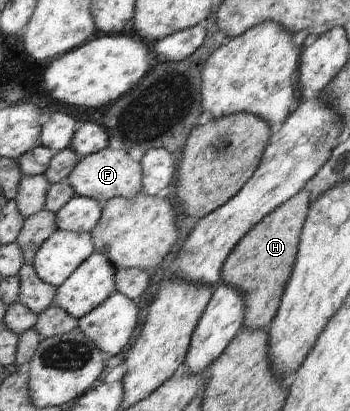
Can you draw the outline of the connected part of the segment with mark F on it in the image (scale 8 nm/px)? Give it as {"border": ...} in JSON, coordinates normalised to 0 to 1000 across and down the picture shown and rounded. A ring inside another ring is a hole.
{"border":[[[306,358],[266,377],[234,382],[189,436],[214,474],[297,494],[334,477],[363,484],[386,479],[406,465],[409,423],[400,394],[380,392],[363,363],[337,367]]]}

